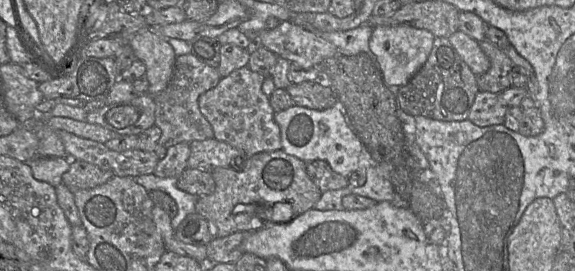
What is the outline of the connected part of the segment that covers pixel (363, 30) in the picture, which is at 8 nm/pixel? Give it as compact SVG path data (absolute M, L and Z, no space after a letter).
M368 23L346 30L334 32L319 32L316 30L309 30L317 36L333 44L338 54L341 55L355 55L365 52L373 62L374 66L379 69L378 62L369 49L369 39L372 33L372 27Z

